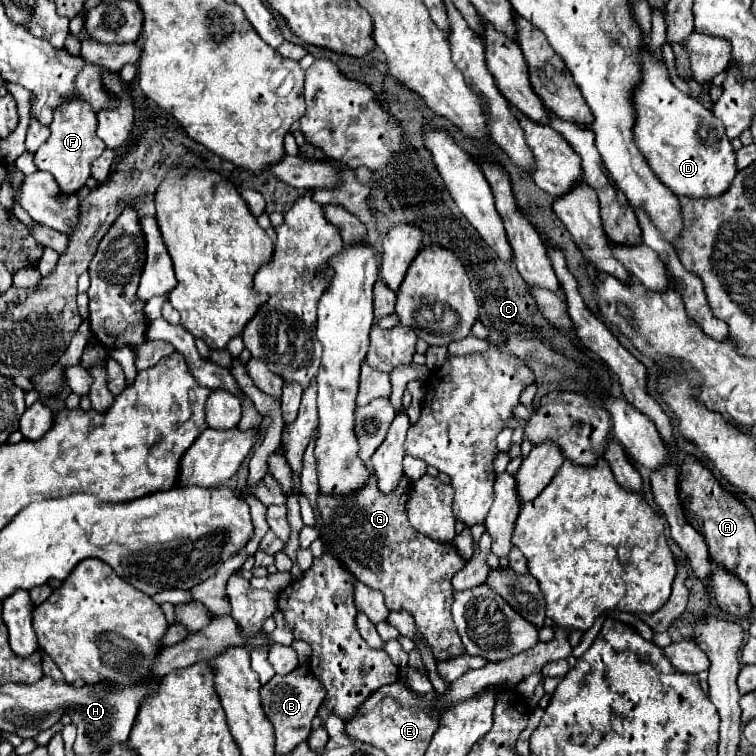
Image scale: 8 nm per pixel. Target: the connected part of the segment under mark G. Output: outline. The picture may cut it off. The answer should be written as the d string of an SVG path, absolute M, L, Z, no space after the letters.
M375 474L369 476L363 488L351 494L331 496L317 492L317 512L323 524L315 524L315 530L321 540L327 538L335 548L335 556L357 580L385 596L389 610L407 610L413 616L421 642L431 648L437 662L443 662L465 654L451 616L451 578L465 566L465 560L451 542L439 542L413 530L407 520L409 492L411 480L403 476L393 492L381 494Z

